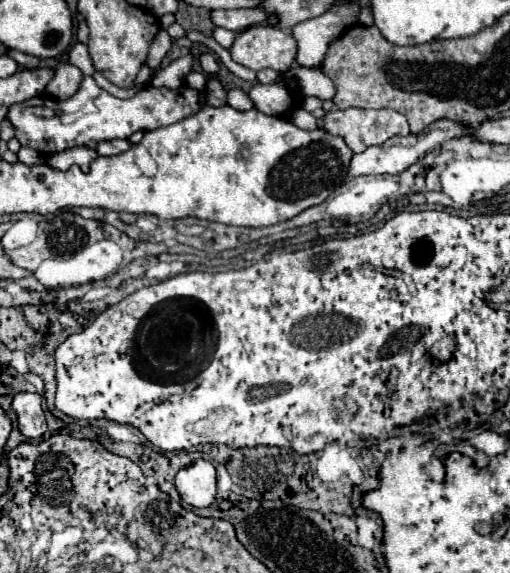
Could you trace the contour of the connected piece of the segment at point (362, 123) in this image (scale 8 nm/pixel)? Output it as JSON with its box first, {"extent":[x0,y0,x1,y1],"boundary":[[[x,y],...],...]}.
{"extent":[320,109,408,153],"boundary":[[[334,109],[322,115],[320,119],[320,127],[324,127],[324,131],[328,131],[330,135],[338,135],[346,141],[346,145],[352,149],[352,153],[362,153],[366,147],[370,145],[380,145],[384,141],[388,141],[394,135],[408,135],[408,121],[404,115],[400,115],[394,109]]]}

